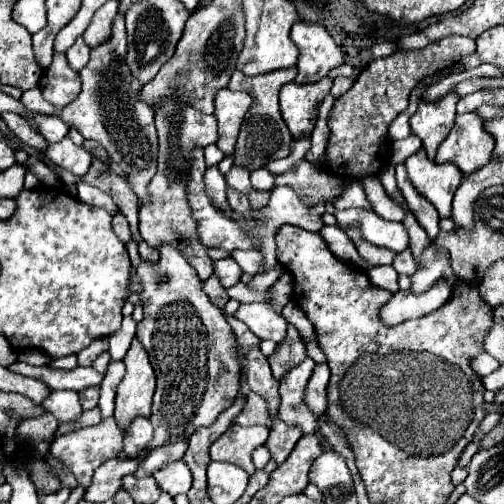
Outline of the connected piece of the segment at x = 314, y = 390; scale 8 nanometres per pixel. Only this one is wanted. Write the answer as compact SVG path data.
M318 364L308 380L308 386L304 390L304 402L308 408L312 408L314 416L322 416L326 412L328 400L326 400L326 386L328 386L328 366Z

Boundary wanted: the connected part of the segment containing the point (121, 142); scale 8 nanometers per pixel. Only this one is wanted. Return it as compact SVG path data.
M118 14L112 26L112 38L98 48L92 48L88 66L80 72L82 92L80 96L68 104L66 108L55 108L44 100L40 88L26 90L20 100L30 112L56 114L66 120L72 128L76 128L86 140L96 140L108 152L112 162L118 162L122 168L122 178L130 184L134 194L142 204L150 204L148 184L156 174L156 158L158 158L158 138L154 128L154 112L144 102L138 100L140 84L132 80L132 74L124 64L126 56L126 28L124 18Z

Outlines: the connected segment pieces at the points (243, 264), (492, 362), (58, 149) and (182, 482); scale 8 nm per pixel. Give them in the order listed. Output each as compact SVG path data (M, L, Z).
M234 250L230 256L245 273L254 276L262 270L263 257L257 250Z
M482 352L480 356L476 356L476 358L472 360L472 370L474 370L480 378L492 374L494 370L498 370L498 366L500 366L498 360L492 358L488 352Z
M68 136L56 144L48 144L46 156L56 166L60 166L76 176L84 176L92 164L92 156L82 146L76 146Z
M182 460L172 462L172 464L156 470L152 476L160 484L160 488L164 492L168 492L170 496L186 494L190 490L190 484L192 484L192 474L190 474L188 466Z

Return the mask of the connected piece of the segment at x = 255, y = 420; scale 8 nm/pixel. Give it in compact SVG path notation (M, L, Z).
M250 392L246 396L246 404L244 404L244 410L240 412L240 416L236 416L234 424L264 424L264 426L272 426L272 420L268 418L268 412L266 412L266 402L262 396Z

